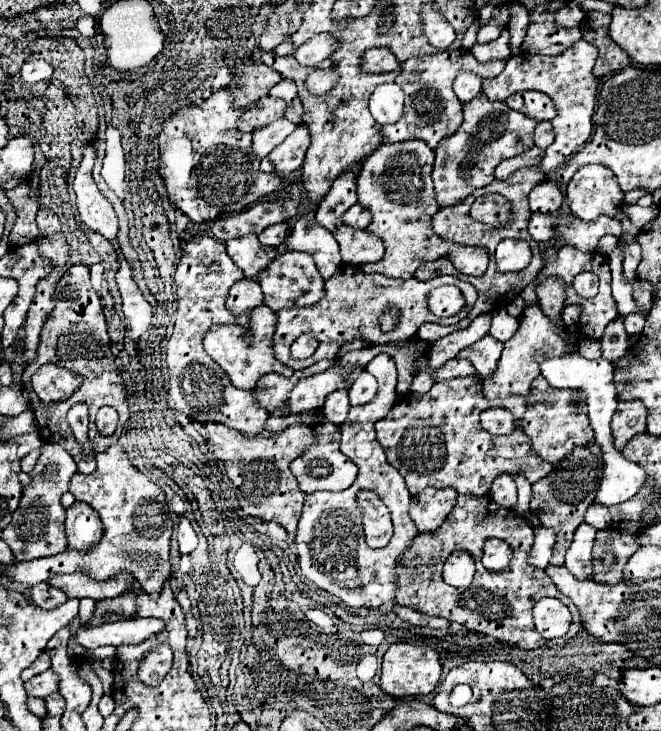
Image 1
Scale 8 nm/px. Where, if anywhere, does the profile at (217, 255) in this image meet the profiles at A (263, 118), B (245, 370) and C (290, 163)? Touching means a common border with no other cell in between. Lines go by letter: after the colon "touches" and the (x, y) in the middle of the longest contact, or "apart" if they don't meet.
A: apart
B: touches (216, 361)
C: apart

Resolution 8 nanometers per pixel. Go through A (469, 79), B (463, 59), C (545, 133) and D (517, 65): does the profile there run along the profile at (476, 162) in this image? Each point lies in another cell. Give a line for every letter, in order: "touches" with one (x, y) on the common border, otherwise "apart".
A: touches (472, 99)
B: touches (455, 130)
C: touches (533, 134)
D: touches (491, 99)

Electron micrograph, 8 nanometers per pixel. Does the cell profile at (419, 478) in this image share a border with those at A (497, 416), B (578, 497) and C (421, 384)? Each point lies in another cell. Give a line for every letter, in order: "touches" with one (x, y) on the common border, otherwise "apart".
A: touches (486, 429)
B: touches (543, 477)
C: touches (423, 392)

